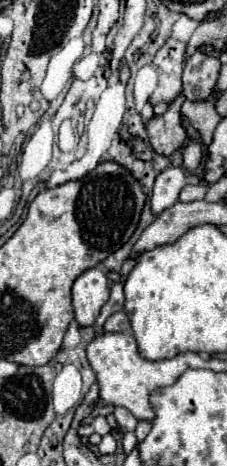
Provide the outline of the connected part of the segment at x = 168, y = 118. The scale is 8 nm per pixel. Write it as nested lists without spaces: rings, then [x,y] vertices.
[[[180,93],[166,109],[166,113],[162,115],[154,115],[150,121],[148,121],[148,137],[150,137],[150,143],[154,147],[156,153],[160,155],[166,155],[170,157],[174,151],[178,151],[186,139],[188,139],[188,133],[186,129],[182,127],[182,119],[180,119],[180,107],[184,103],[184,95]]]

